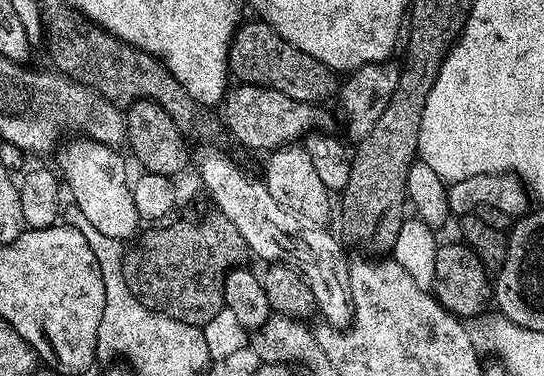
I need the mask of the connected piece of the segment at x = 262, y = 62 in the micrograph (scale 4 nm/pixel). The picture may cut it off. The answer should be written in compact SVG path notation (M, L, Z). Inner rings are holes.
M240 22L227 54L230 74L234 78L236 75L239 83L277 89L277 93L285 93L285 97L293 97L293 101L312 105L322 104L322 99L330 95L332 98L338 92L341 83L336 72L326 67L320 59L309 57L309 53L301 53L301 49L289 45L289 41L282 39L268 23L247 22Z

